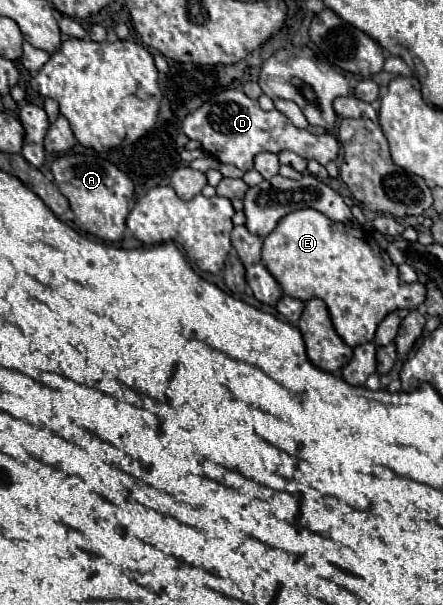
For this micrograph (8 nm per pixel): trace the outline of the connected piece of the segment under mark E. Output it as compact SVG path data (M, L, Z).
M312 208L290 212L278 222L276 230L264 238L262 262L276 278L276 282L280 284L286 296L300 298L300 302L306 302L310 298L324 300L330 310L336 332L352 348L364 342L372 342L376 326L384 320L386 314L402 308L408 308L408 310L418 308L426 298L424 284L420 282L406 284L398 278L398 268L390 262L386 252L378 248L378 244L370 234L364 234L362 230L350 228L346 224L330 222L330 218L326 218L322 212Z

